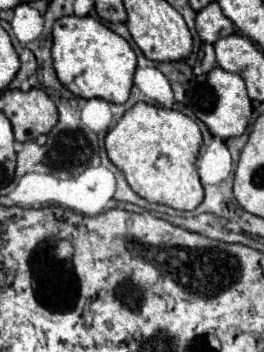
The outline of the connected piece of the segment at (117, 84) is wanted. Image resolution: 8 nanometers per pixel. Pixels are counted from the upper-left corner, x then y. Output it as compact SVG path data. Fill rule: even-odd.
M64 16L54 22L52 38L56 76L72 94L80 98L102 98L116 104L124 104L128 100L136 70L136 54L122 36L92 16Z

